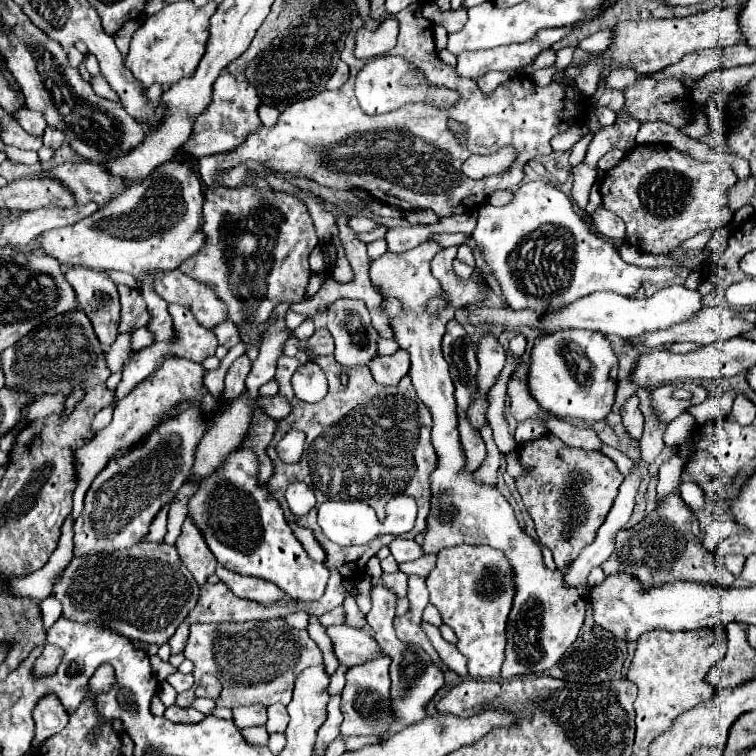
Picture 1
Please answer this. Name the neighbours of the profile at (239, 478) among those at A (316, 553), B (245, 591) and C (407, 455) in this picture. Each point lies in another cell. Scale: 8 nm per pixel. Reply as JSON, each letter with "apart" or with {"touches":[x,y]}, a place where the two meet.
{"A":{"touches":[302,544]},"B":{"touches":[255,577]},"C":{"touches":[273,496]}}

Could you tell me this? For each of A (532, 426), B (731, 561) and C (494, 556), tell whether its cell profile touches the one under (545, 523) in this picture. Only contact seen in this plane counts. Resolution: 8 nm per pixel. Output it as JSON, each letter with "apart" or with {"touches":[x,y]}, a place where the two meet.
{"A":{"touches":[531,439]},"B":"apart","C":"apart"}

